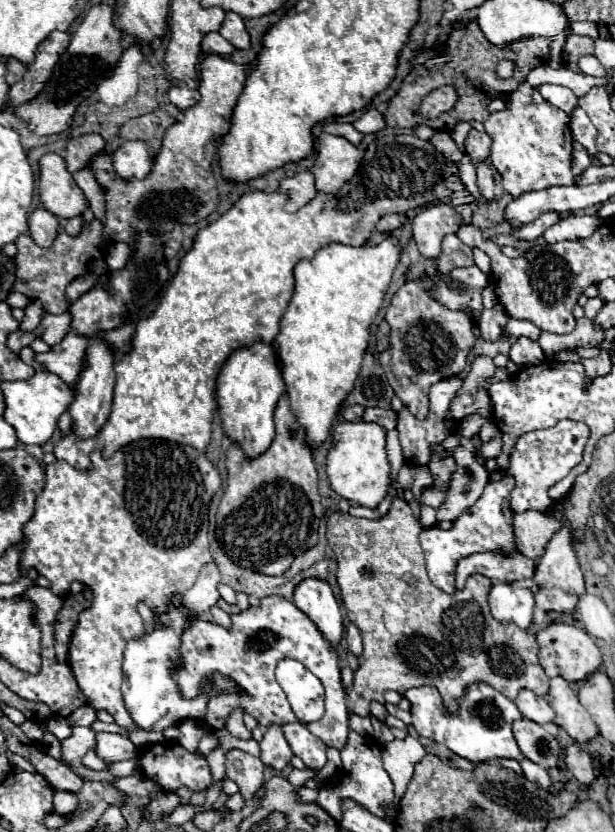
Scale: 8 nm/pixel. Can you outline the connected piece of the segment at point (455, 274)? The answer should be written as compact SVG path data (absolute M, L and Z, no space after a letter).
M477 266L455 268L447 276L435 276L435 286L429 296L439 300L445 306L453 306L457 310L469 312L475 320L479 320L483 310L481 292L487 286L487 274Z

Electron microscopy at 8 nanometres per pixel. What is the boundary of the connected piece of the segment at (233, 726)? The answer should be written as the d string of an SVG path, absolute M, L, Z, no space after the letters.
M235 708L233 712L231 712L231 716L229 716L229 720L227 720L227 730L233 734L233 736L237 736L237 738L251 738L251 732L245 728L245 724L243 724L243 710L241 708Z

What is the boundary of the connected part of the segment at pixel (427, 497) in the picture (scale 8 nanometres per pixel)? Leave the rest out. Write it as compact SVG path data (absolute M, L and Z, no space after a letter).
M439 488L439 490L425 490L423 496L421 496L421 500L419 500L419 506L427 504L427 506L437 508L439 504L443 504L443 500L445 500L445 492L447 492L447 488Z

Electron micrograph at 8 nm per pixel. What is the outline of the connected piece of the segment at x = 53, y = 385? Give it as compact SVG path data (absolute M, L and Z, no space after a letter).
M37 370L35 376L29 380L17 380L17 382L5 382L1 384L3 398L5 398L5 412L3 418L15 428L17 440L21 444L37 444L43 446L55 432L57 420L67 410L67 406L73 400L73 388L69 388L59 376Z

